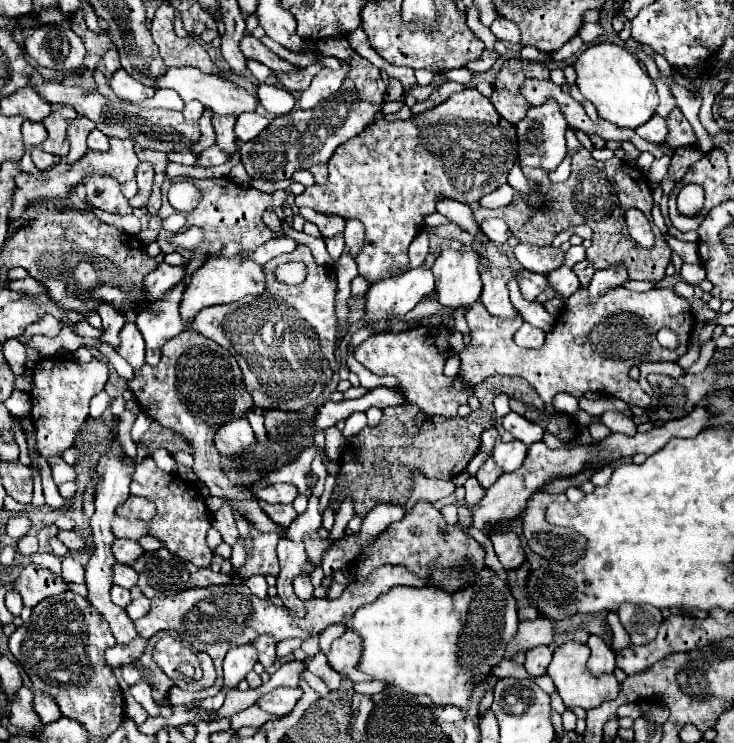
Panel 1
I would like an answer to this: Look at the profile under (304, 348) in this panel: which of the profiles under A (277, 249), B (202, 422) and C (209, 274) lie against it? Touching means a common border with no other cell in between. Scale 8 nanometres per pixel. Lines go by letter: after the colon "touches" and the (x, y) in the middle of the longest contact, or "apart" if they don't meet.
A: touches (281, 254)
B: touches (235, 360)
C: touches (239, 299)

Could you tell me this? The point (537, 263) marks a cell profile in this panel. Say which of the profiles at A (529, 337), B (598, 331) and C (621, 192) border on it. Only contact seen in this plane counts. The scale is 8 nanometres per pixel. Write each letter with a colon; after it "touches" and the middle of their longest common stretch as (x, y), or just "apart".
A: apart
B: apart
C: touches (535, 244)

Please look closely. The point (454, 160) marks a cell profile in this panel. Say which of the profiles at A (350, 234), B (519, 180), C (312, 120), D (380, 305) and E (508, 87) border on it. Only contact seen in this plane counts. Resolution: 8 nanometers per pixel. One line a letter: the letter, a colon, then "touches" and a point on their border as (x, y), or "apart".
A: touches (364, 229)
B: touches (509, 171)
C: touches (350, 138)
D: touches (390, 278)
E: touches (500, 114)

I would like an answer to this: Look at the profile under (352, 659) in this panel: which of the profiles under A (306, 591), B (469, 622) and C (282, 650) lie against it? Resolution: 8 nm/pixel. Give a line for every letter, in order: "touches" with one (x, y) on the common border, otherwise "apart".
A: apart
B: touches (360, 653)
C: apart

